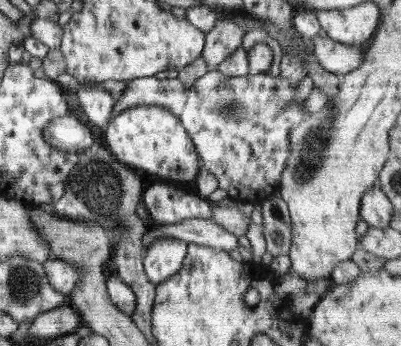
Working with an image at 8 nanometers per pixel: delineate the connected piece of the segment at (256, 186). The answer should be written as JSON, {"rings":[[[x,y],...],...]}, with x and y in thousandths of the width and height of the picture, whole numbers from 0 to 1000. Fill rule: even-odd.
{"rings":[[[546,202],[519,205],[491,225],[471,249],[451,240],[439,220],[394,225],[394,220],[354,223],[317,234],[299,286],[287,295],[274,341],[294,335],[307,318],[332,306],[399,306],[434,329],[476,393],[486,416],[499,468],[546,526],[546,540],[564,549],[584,584],[611,581],[653,587],[683,564],[696,543],[696,520],[723,451],[723,373],[771,338],[756,327],[751,306],[728,301],[728,277],[741,263],[746,234],[703,225],[701,217],[678,228],[666,208],[611,214],[608,220],[564,220]]]}

